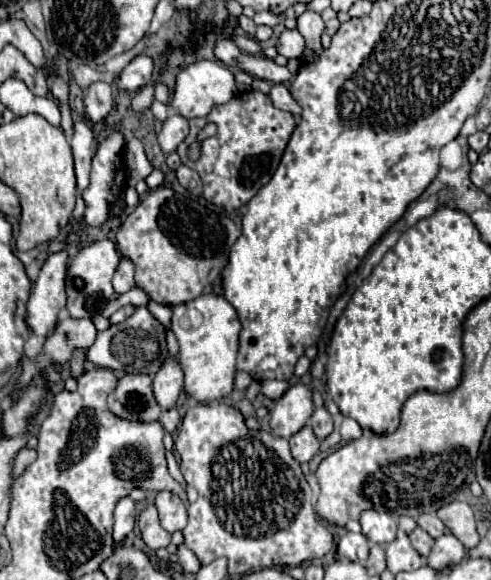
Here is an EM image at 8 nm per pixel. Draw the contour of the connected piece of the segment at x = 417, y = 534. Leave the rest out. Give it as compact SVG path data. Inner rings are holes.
M415 527L415 529L413 529L413 533L409 535L409 539L411 539L413 547L419 551L419 555L421 555L421 557L427 557L427 555L431 553L433 539L431 539L431 537L429 537L429 533L425 533L423 529Z

